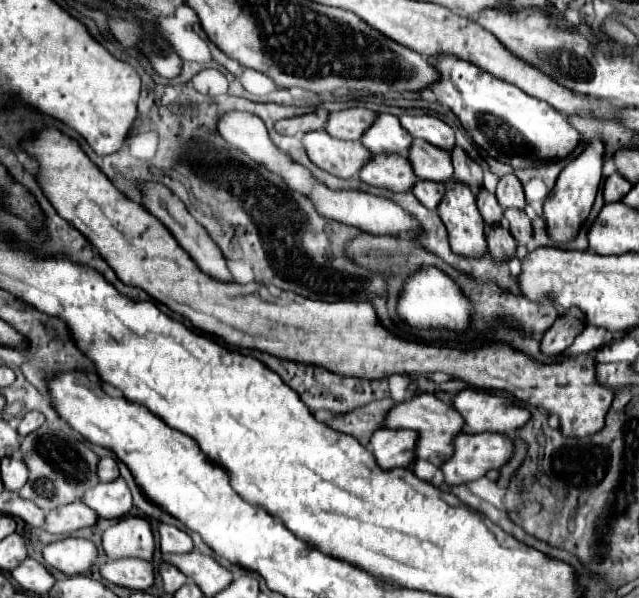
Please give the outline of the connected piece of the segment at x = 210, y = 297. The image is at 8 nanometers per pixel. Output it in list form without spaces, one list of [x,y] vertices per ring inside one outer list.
[[[49,128],[21,148],[39,162],[37,182],[57,214],[99,250],[123,284],[145,290],[151,298],[187,318],[195,328],[215,334],[231,346],[255,348],[279,358],[321,364],[333,372],[363,378],[385,378],[391,374],[429,376],[433,372],[445,372],[469,386],[505,390],[519,402],[543,408],[549,416],[557,414],[559,430],[573,438],[593,436],[605,424],[615,394],[611,388],[597,384],[593,352],[579,358],[567,356],[561,364],[545,366],[499,344],[475,352],[421,346],[401,340],[383,328],[369,302],[325,302],[295,292],[281,292],[279,298],[273,298],[269,290],[257,282],[247,286],[237,282],[221,284],[199,270],[153,214],[123,196],[85,156],[75,140]]]

